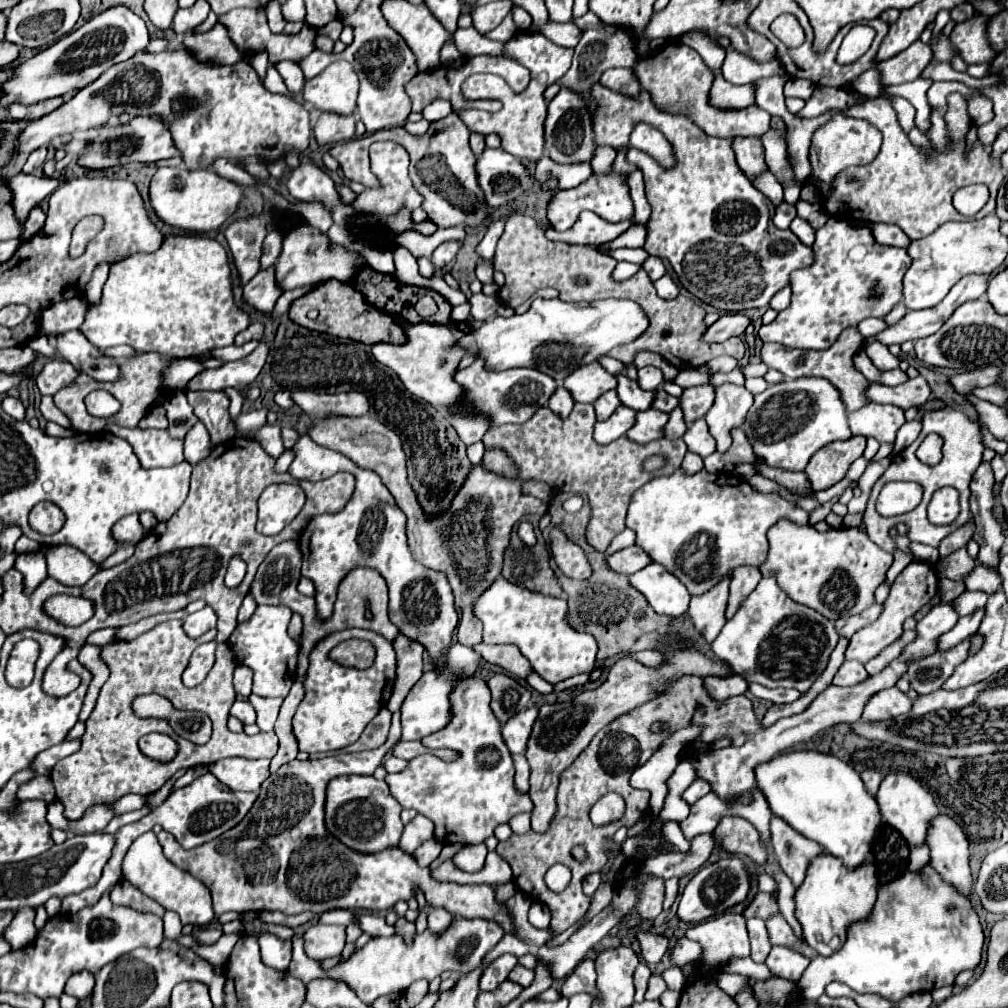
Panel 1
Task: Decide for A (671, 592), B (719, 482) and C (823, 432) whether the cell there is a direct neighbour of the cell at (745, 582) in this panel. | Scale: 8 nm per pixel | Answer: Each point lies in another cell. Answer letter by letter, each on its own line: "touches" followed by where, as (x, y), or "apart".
A: apart
B: touches (745, 564)
C: apart

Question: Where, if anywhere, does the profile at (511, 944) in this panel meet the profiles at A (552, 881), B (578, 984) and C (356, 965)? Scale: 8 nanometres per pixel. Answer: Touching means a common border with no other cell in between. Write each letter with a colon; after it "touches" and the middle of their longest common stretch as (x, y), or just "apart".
A: apart
B: apart
C: touches (492, 948)

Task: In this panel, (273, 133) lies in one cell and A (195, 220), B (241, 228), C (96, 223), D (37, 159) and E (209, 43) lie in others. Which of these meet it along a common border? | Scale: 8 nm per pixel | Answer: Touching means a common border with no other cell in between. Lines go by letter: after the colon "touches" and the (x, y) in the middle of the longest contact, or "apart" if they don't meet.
A: touches (196, 168)
B: apart
C: apart
D: touches (31, 153)
E: touches (202, 61)

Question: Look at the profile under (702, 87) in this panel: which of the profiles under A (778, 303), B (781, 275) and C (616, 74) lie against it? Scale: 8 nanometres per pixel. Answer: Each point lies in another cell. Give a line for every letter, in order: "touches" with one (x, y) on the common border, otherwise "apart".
A: apart
B: touches (701, 126)
C: touches (636, 78)

